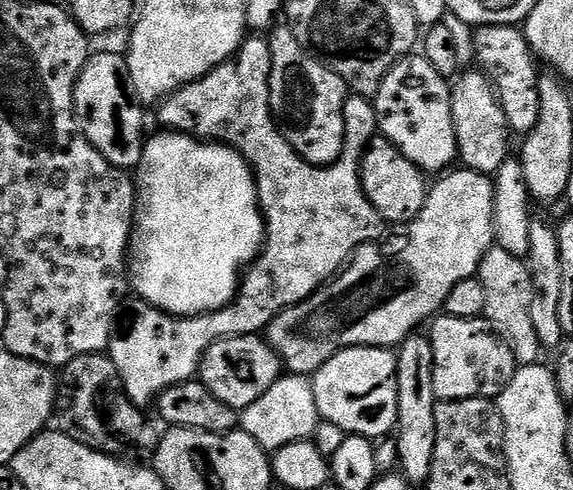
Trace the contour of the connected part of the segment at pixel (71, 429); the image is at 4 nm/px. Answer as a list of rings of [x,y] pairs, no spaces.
[[[88,353],[71,359],[59,373],[55,425],[60,432],[87,447],[130,463],[152,462],[161,433],[145,418],[146,410],[125,393],[115,363],[105,353]]]

